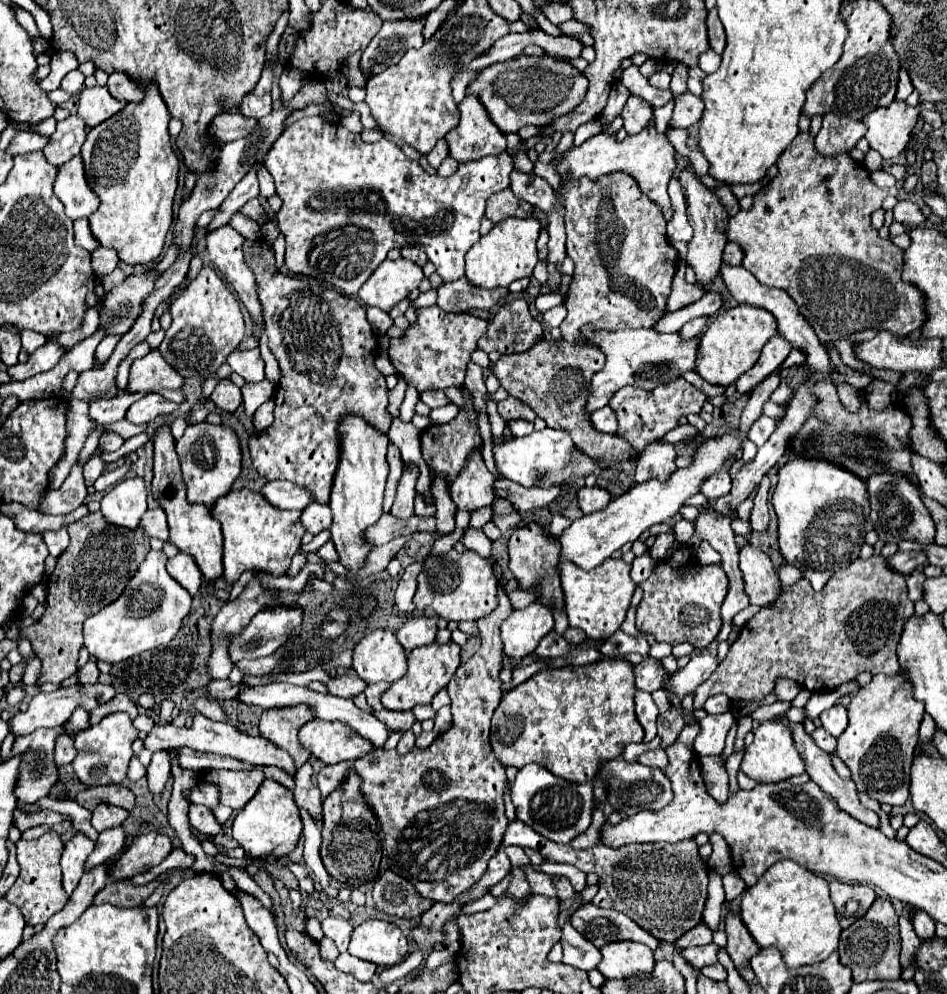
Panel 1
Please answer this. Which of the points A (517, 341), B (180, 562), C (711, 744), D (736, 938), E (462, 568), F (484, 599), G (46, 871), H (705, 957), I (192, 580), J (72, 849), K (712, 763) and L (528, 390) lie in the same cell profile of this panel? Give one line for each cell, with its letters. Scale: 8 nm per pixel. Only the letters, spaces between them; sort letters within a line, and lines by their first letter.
A
B I
C
D
E F
G
H
J
K
L

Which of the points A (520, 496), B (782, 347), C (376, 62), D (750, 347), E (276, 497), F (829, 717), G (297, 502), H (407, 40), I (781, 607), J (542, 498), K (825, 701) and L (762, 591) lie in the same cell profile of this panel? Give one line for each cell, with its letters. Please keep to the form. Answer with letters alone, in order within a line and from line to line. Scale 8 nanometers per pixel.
A J
B
C H
D
E G
F
I
K
L

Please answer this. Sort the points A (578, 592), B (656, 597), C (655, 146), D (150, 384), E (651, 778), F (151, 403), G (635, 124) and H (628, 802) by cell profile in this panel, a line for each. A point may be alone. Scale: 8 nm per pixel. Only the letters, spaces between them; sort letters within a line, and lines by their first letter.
A
B
C
D
E H
F
G

